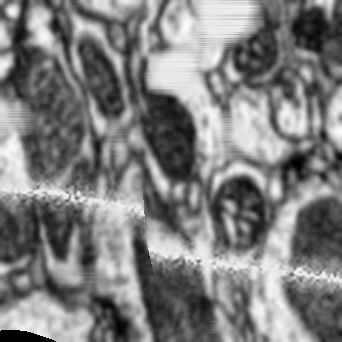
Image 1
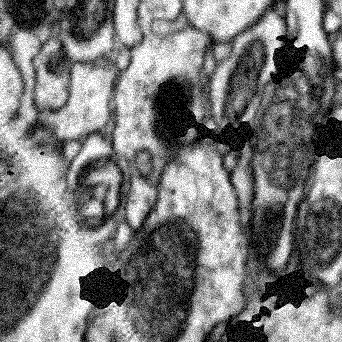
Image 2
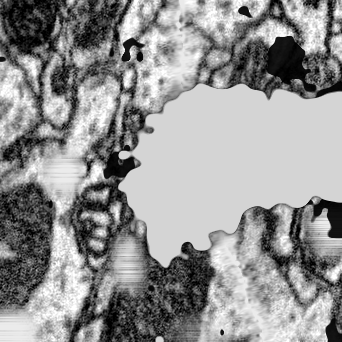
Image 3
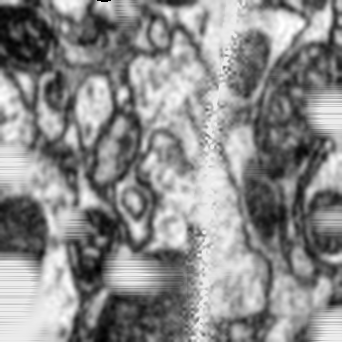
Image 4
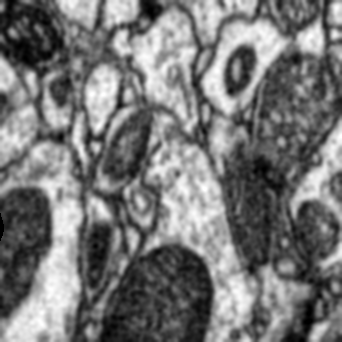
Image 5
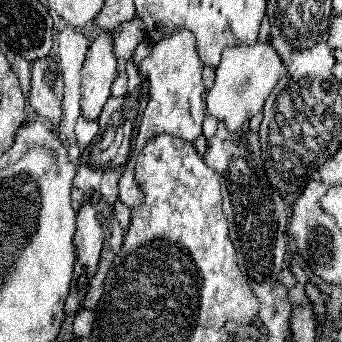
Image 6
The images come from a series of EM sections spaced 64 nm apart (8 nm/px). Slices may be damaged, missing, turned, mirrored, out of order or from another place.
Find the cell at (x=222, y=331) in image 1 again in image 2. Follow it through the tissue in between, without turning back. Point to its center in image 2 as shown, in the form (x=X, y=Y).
(x=98, y=334)

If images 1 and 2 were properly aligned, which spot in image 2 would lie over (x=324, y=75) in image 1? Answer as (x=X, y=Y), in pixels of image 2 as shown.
(x=19, y=47)

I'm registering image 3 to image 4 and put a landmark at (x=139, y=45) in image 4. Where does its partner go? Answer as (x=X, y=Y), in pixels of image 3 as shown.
(x=144, y=31)

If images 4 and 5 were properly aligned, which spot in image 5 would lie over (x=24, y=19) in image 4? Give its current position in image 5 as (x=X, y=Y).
(x=33, y=12)

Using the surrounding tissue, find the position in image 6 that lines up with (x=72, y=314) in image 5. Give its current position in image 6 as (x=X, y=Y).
(x=66, y=300)

